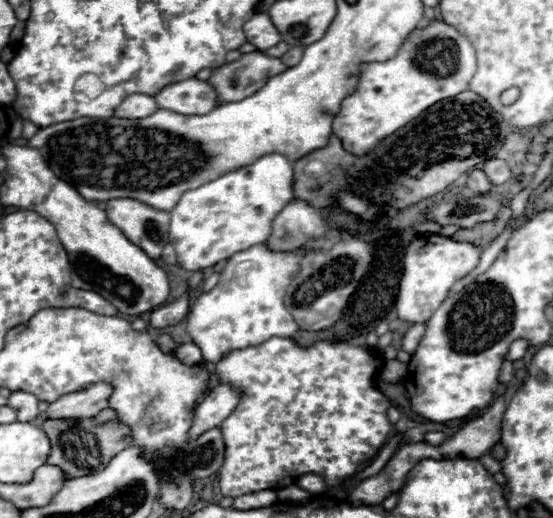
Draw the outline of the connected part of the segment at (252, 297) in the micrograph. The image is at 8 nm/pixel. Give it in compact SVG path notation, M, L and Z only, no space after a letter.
M258 244L244 252L238 252L226 262L216 288L200 294L188 316L188 334L202 350L206 362L218 362L230 350L256 346L256 344L266 342L272 336L290 338L298 330L290 312L286 310L286 306L282 306L284 292L286 292L288 284L292 282L292 276L298 272L298 262L300 262L298 252L270 252L266 248L266 244Z

